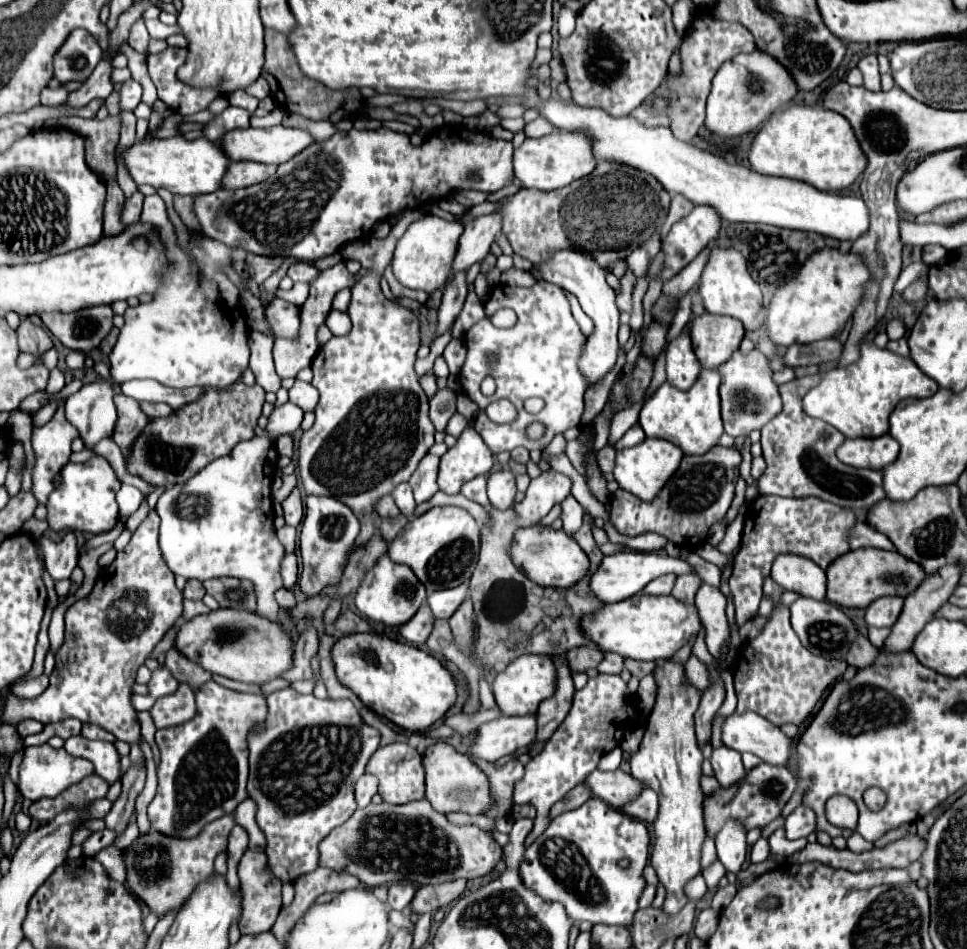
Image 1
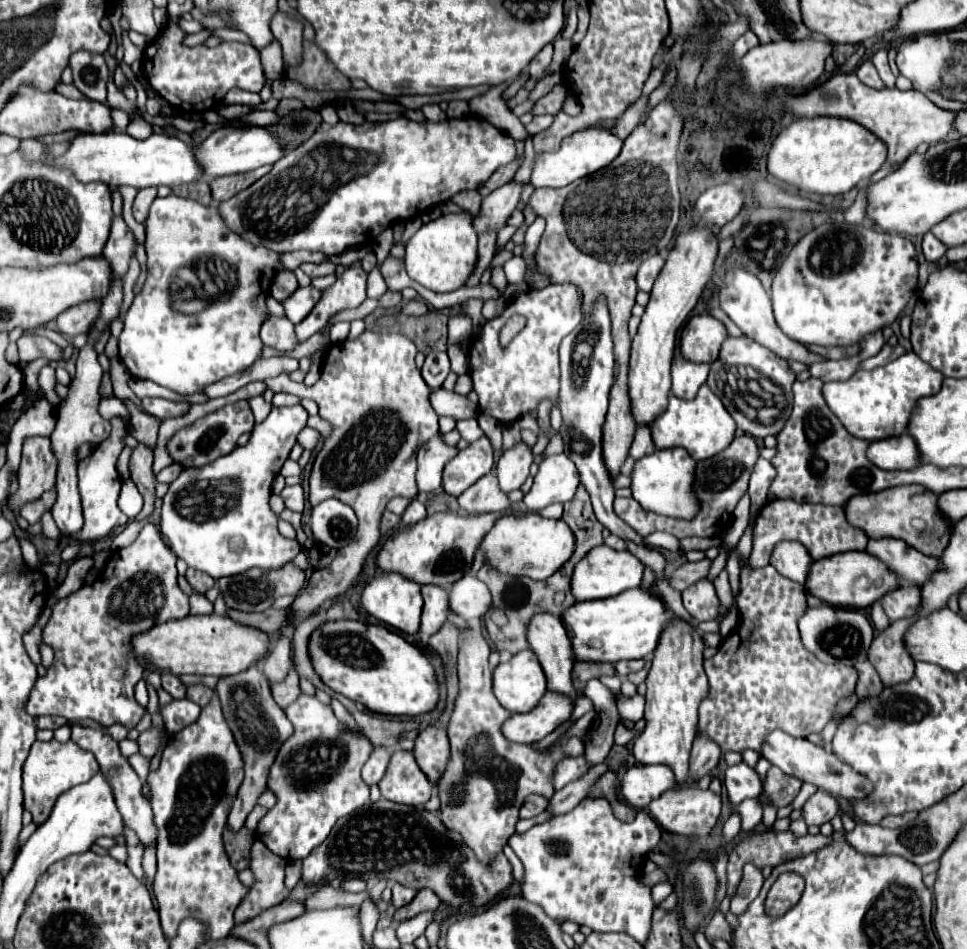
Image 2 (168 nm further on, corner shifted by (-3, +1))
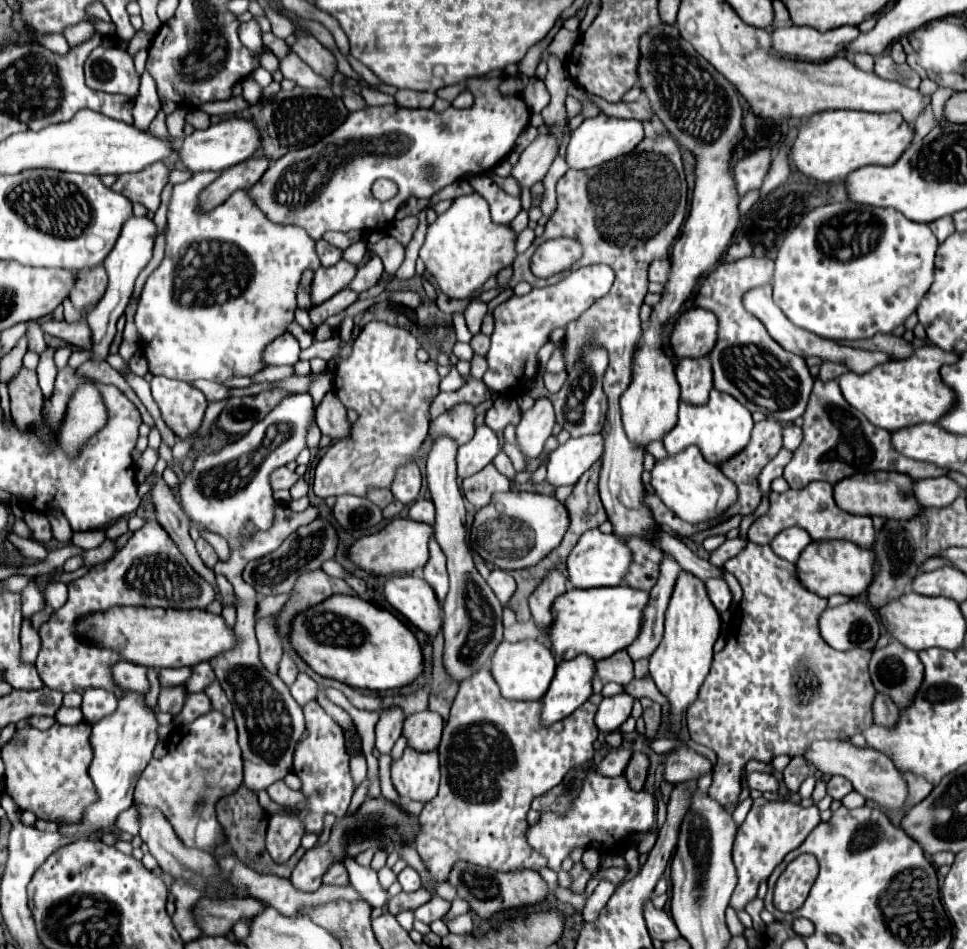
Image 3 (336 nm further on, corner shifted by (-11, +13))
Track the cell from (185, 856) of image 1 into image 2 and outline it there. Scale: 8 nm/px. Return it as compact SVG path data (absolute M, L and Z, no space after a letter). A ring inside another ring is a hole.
M258 666L250 668L250 672L240 672L238 676L222 678L216 686L216 692L222 702L222 710L234 738L240 746L240 752L246 760L246 778L238 790L236 802L228 814L228 828L238 832L244 826L248 812L256 806L258 796L266 790L266 768L270 768L270 760L274 760L274 752L278 752L278 744L290 736L290 720L286 720L284 710L274 702L268 682Z

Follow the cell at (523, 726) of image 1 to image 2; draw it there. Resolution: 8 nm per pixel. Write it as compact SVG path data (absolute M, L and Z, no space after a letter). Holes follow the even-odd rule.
M546 692L540 704L526 714L512 714L502 724L502 734L508 742L516 744L532 744L548 736L562 722L570 718L574 704L566 704L562 696L554 696L554 692Z

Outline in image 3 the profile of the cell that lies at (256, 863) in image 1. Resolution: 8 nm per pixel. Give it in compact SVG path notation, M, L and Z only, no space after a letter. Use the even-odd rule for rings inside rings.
M280 810L270 818L266 834L266 850L274 862L284 864L300 846L304 828L290 810Z

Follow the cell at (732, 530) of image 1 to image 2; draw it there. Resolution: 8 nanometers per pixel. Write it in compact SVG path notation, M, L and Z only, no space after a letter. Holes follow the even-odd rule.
M606 544L592 548L574 568L572 576L572 586L574 586L574 596L578 596L580 602L584 600L600 600L600 598L610 598L616 596L628 588L638 588L644 578L644 564L630 554L628 550L612 550Z

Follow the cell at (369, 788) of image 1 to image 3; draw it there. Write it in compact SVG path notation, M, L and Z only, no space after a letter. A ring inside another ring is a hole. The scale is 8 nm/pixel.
M390 706L380 714L380 720L376 724L376 748L380 754L390 754L394 742L402 734L402 722L404 722L404 712L400 706Z

